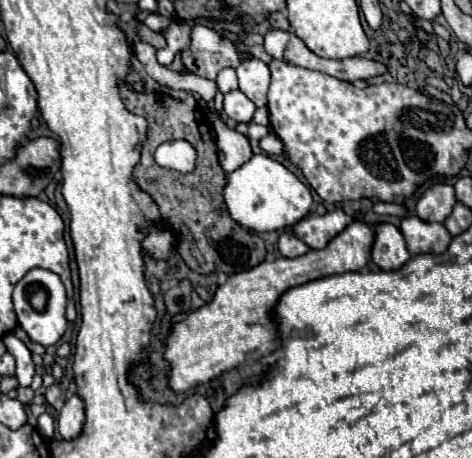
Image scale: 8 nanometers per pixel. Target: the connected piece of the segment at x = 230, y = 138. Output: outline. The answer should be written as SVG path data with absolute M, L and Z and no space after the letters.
M221 92L216 94L215 110L209 116L209 120L211 120L209 124L211 124L211 136L213 136L215 144L217 144L217 154L219 154L221 166L223 166L225 172L233 172L241 164L245 164L253 156L253 152L251 152L247 136L239 134L235 128L227 126L221 120L223 96Z

